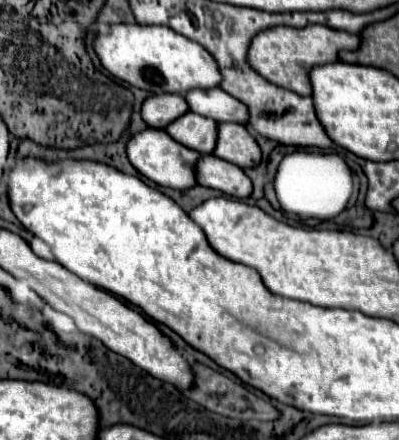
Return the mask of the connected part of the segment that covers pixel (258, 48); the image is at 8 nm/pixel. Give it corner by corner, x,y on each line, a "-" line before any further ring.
309,24
305,28
275,26
259,32
257,38
253,38
253,44
249,48
249,62
269,82
293,90
299,96
311,96
313,90
309,86
309,70
313,70
313,66
337,62
341,50
357,50
359,44
361,36
333,30
321,24

